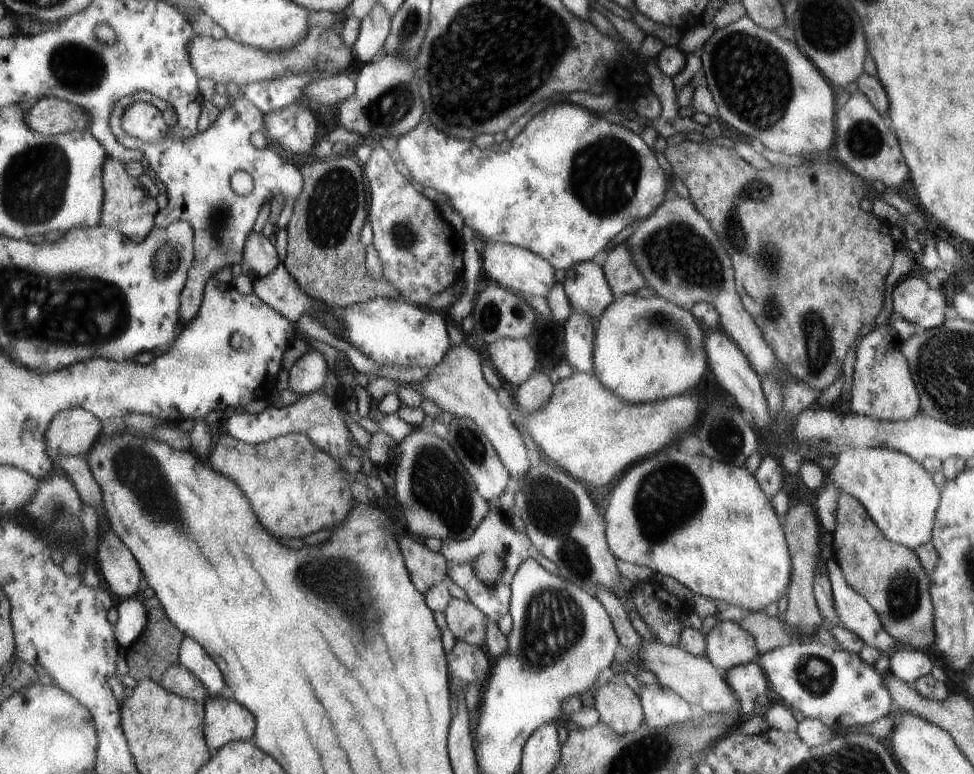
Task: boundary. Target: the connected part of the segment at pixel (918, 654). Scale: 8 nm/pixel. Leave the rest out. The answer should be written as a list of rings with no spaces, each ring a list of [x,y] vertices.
[[[906,645],[898,648],[890,657],[890,672],[900,680],[912,684],[917,678],[931,674],[932,662],[920,647]]]

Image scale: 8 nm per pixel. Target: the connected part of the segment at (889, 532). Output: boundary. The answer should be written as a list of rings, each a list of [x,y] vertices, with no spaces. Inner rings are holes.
[[[885,448],[848,449],[836,456],[835,463],[828,468],[825,484],[831,484],[839,488],[842,493],[859,500],[888,540],[912,550],[921,544],[931,542],[931,532],[942,490],[936,486],[932,475],[921,466],[921,463],[912,460],[911,456]]]

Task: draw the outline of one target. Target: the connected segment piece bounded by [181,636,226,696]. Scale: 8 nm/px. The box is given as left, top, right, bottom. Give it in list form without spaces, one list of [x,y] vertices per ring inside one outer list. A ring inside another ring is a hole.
[[[187,636],[181,646],[181,661],[205,684],[205,688],[211,692],[210,696],[224,695],[224,674],[200,642]]]

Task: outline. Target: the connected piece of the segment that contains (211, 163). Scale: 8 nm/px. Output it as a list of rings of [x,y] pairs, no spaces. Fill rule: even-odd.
[[[140,92],[139,95],[121,100],[112,117],[111,125],[116,136],[128,148],[140,148],[150,162],[151,168],[165,185],[169,203],[156,217],[158,227],[170,226],[178,221],[191,222],[197,230],[195,240],[195,266],[189,275],[187,290],[183,292],[184,327],[188,326],[203,307],[207,294],[207,284],[220,276],[224,268],[232,268],[234,264],[244,264],[245,246],[249,236],[254,232],[256,220],[262,212],[262,206],[283,192],[287,199],[280,215],[279,226],[288,228],[295,215],[296,205],[305,189],[303,169],[286,162],[278,152],[270,149],[259,150],[252,144],[252,134],[266,132],[267,114],[258,108],[249,98],[244,97],[219,113],[215,123],[196,136],[179,139],[168,137],[161,143],[147,143],[130,134],[122,122],[127,110],[133,102],[146,101],[156,105],[162,112],[166,124],[175,127],[179,123],[177,110],[167,100],[154,93]],[[238,170],[245,170],[254,178],[254,190],[249,195],[240,195],[232,188],[232,176]]]

